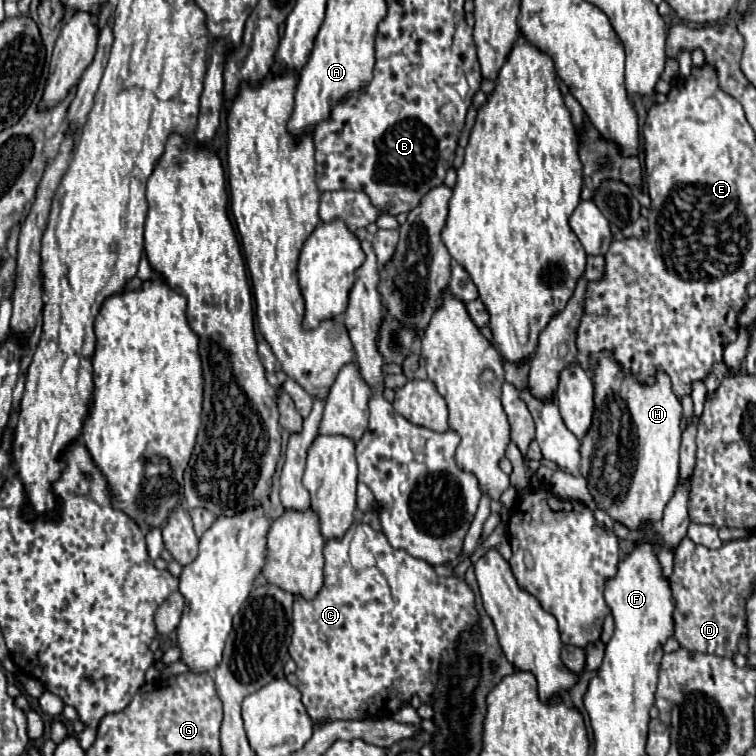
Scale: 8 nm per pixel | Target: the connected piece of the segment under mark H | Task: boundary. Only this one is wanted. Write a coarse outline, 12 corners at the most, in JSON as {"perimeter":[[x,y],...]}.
{"perimeter":[[594,366],[582,476],[630,530],[658,524],[678,484],[682,406]]}

